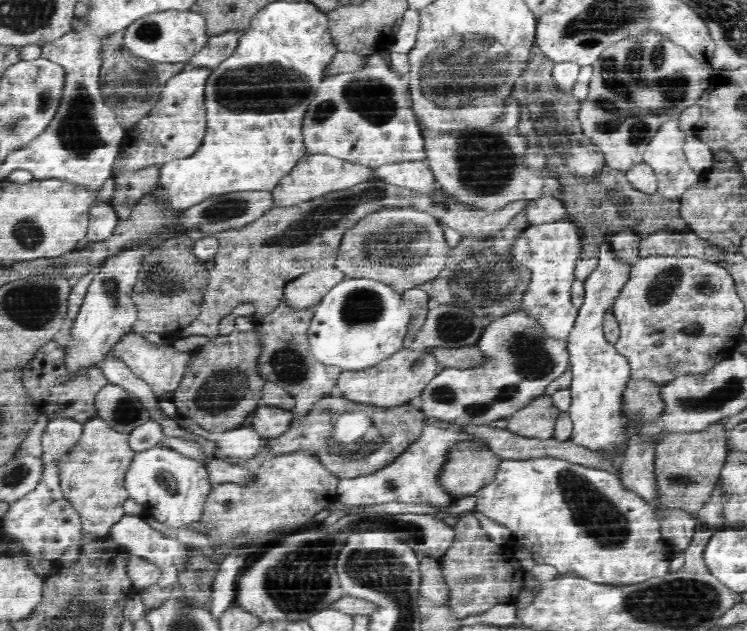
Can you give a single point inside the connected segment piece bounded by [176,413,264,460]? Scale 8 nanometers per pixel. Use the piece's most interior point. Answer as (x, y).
(245, 443)

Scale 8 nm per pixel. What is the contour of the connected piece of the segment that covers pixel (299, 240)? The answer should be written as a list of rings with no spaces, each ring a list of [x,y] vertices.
[[[373,179],[350,189],[322,194],[312,200],[275,206],[263,218],[240,229],[212,233],[190,228],[185,232],[188,238],[196,242],[213,238],[217,242],[217,251],[213,258],[215,268],[208,273],[210,280],[202,311],[188,326],[176,331],[177,338],[188,338],[193,334],[215,337],[219,334],[217,322],[240,303],[255,306],[255,319],[262,320],[268,314],[274,313],[283,302],[283,291],[287,282],[311,268],[334,267],[344,235],[364,218],[384,208],[418,208],[436,218],[445,228],[458,228],[461,235],[488,235],[508,226],[512,218],[527,210],[530,204],[532,200],[524,198],[494,210],[486,210],[472,203],[466,204],[466,201],[459,200],[455,194],[438,185],[428,192],[421,192]]]

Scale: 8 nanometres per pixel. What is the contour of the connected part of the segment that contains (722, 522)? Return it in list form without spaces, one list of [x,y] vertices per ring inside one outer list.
[[[720,476],[694,512],[694,517],[704,529],[717,532],[722,528],[729,528],[730,522],[724,513],[728,504],[730,504],[730,491],[724,487],[724,477]]]

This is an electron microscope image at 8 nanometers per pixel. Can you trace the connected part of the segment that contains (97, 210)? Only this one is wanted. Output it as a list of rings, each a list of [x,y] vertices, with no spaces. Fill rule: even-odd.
[[[94,198],[88,207],[89,230],[85,240],[106,238],[119,222],[114,207],[103,198]]]

